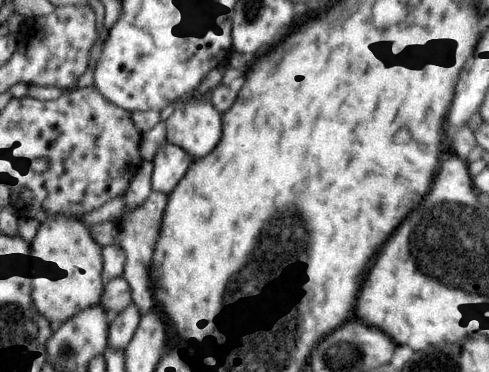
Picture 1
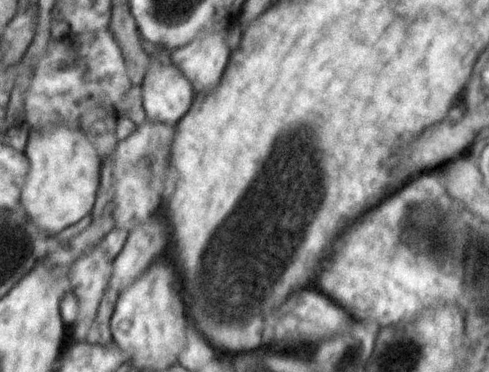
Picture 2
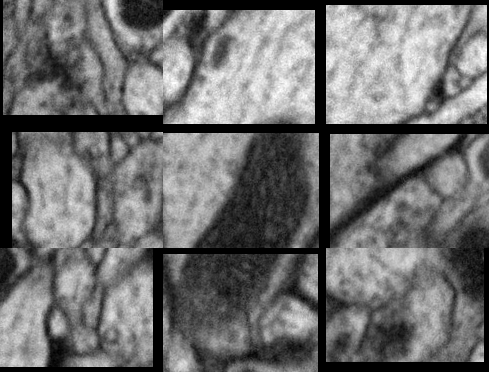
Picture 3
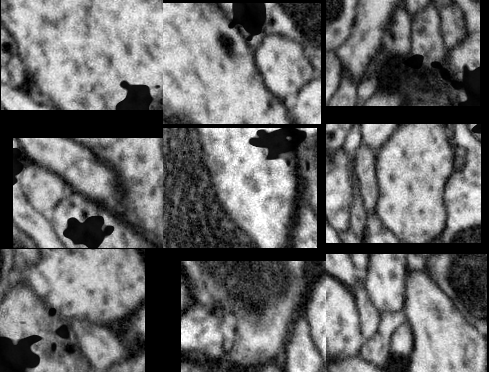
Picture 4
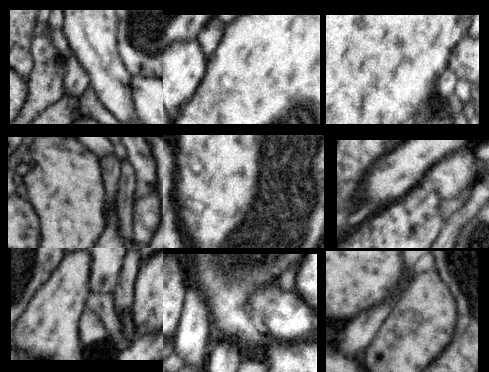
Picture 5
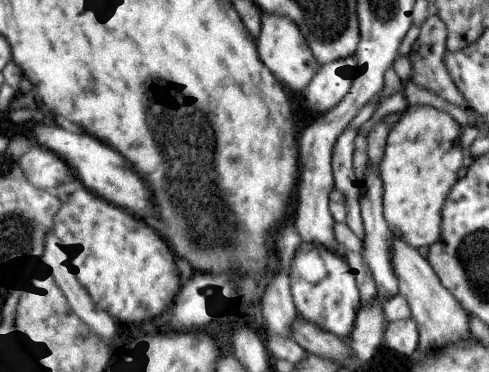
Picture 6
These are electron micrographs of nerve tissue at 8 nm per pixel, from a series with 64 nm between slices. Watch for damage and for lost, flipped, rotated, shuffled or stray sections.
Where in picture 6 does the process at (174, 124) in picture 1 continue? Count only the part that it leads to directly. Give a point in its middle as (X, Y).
(281, 48)

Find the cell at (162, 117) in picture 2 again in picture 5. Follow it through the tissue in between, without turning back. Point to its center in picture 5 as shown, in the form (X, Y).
(159, 107)

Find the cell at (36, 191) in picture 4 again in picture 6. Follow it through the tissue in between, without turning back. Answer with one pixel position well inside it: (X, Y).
(46, 171)

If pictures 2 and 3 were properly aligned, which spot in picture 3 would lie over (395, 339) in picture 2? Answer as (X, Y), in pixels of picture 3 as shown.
(386, 322)

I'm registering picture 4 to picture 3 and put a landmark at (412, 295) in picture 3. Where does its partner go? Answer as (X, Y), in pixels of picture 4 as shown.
(36, 317)

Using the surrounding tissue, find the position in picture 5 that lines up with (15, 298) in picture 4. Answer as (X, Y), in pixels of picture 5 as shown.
(436, 289)

